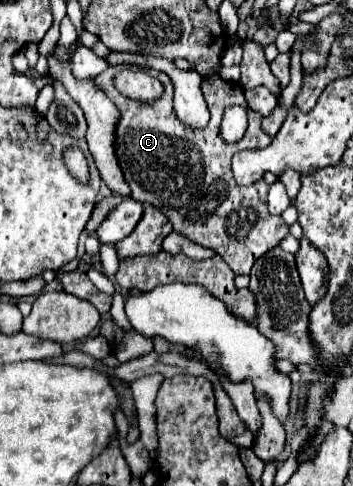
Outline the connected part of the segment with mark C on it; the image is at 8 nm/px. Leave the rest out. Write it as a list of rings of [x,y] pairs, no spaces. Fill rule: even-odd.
[[[108,65],[108,69],[100,73],[94,83],[110,101],[114,101],[120,111],[114,131],[114,145],[118,165],[132,191],[132,197],[140,203],[158,207],[170,219],[176,233],[196,241],[202,247],[214,249],[236,275],[248,275],[252,263],[266,251],[278,247],[290,231],[282,217],[268,215],[268,185],[258,181],[242,187],[234,181],[230,169],[230,159],[234,153],[242,149],[264,149],[270,145],[270,137],[260,127],[262,115],[248,107],[244,89],[240,89],[238,83],[228,83],[220,75],[208,75],[202,77],[202,93],[210,109],[210,123],[204,129],[190,129],[184,127],[174,115],[174,85],[166,73],[150,69],[150,73],[164,83],[166,93],[156,103],[140,105],[114,89],[112,77],[118,69],[124,69],[124,65]],[[230,105],[240,105],[248,113],[248,131],[244,139],[234,145],[226,145],[220,137],[222,113]]]

